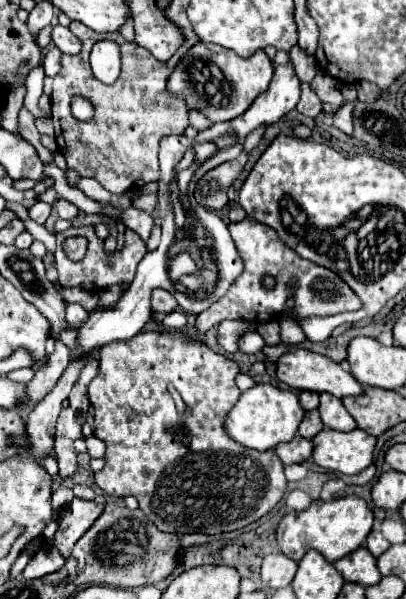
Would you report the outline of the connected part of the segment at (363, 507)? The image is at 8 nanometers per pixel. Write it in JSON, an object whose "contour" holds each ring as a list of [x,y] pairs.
{"contour":[[[342,496],[330,502],[314,500],[306,510],[290,512],[280,520],[276,530],[276,540],[278,540],[280,552],[296,562],[304,556],[308,548],[316,548],[328,562],[336,562],[338,558],[362,546],[368,532],[372,530],[372,522],[374,522],[372,510],[358,496]]]}

